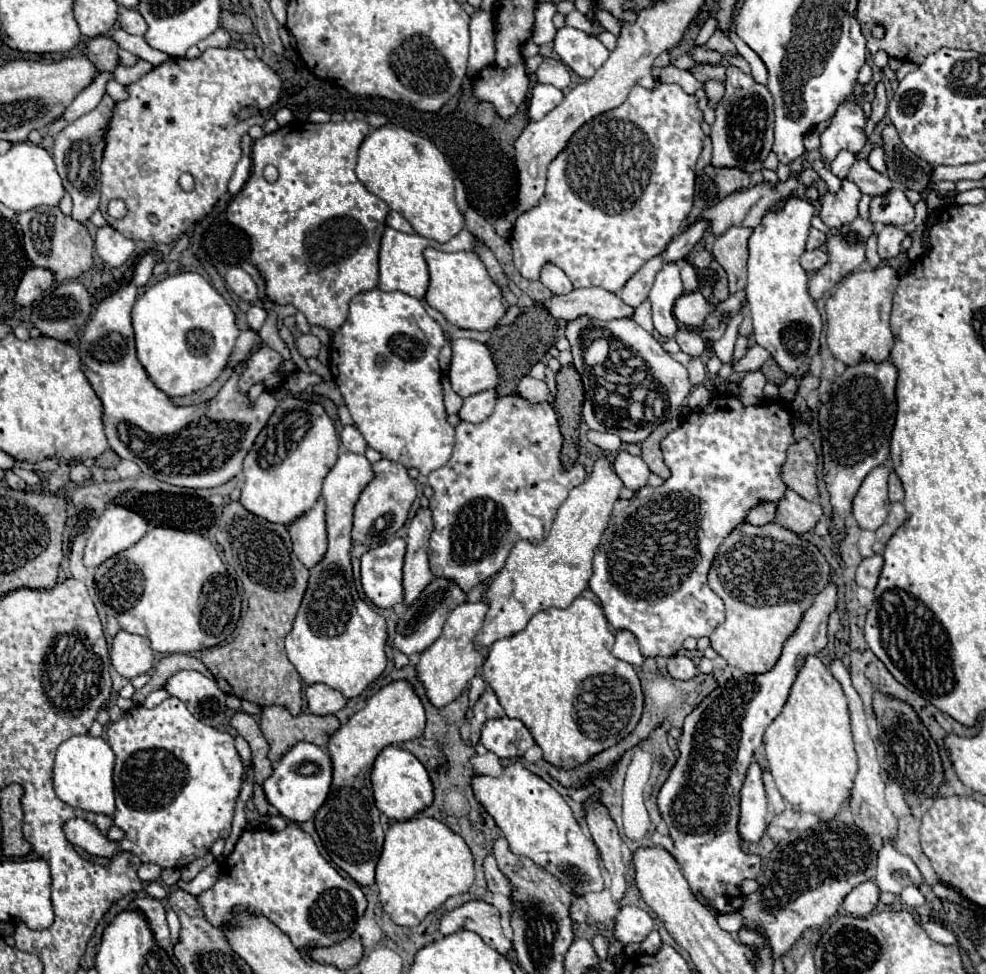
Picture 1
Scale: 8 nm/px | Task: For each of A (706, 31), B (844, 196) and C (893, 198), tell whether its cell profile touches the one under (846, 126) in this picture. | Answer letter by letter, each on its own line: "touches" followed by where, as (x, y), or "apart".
A: apart
B: apart
C: apart

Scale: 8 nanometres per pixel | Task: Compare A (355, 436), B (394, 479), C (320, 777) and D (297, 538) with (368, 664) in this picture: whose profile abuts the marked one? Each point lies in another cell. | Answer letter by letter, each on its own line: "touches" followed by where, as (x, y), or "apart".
A: touches (353, 452)
B: touches (356, 502)
C: apart
D: touches (325, 532)

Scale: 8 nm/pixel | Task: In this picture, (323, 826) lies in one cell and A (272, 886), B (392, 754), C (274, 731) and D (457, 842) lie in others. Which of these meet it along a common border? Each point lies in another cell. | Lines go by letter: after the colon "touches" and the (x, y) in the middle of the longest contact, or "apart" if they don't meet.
A: touches (355, 881)
B: touches (370, 778)
C: touches (330, 736)
D: touches (379, 855)

